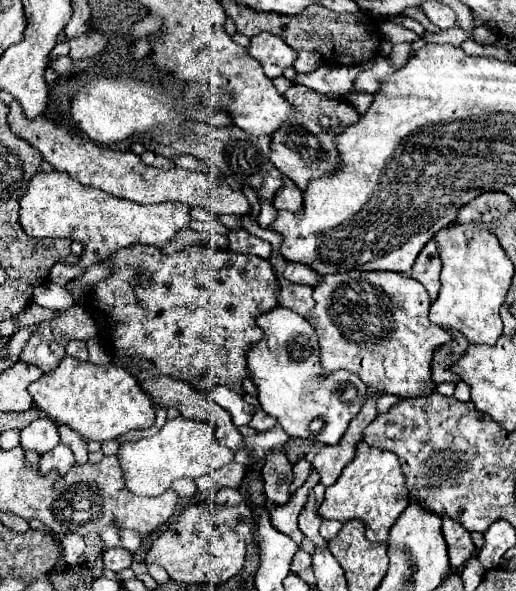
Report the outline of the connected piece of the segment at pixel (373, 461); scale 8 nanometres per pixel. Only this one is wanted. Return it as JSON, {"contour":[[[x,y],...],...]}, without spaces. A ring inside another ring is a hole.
{"contour":[[[358,442],[352,462],[340,472],[338,480],[326,488],[324,502],[320,504],[318,514],[326,520],[338,520],[338,522],[348,522],[356,518],[366,524],[368,540],[378,544],[388,544],[388,532],[408,504],[410,496],[396,454],[380,452],[364,442]]]}

